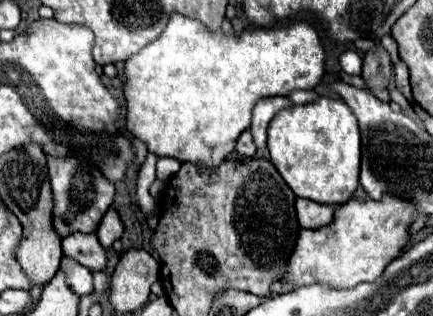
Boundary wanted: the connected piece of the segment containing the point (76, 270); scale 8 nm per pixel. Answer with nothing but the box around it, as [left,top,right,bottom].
[60,256,94,296]

